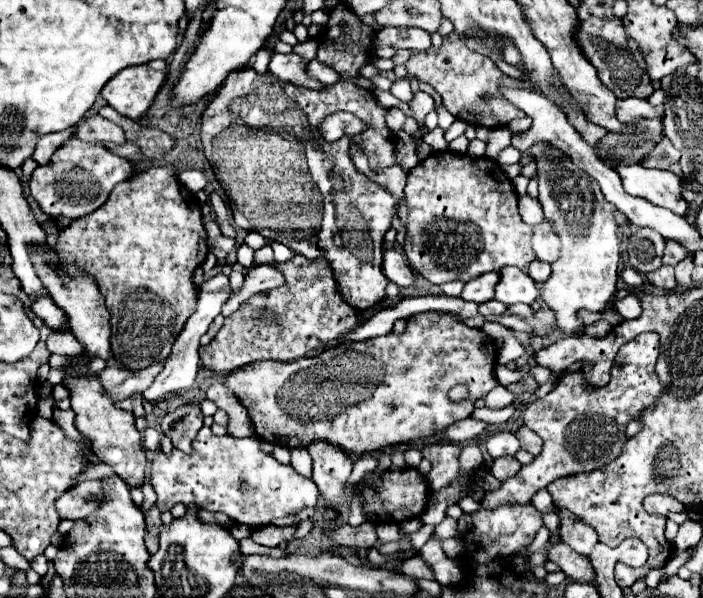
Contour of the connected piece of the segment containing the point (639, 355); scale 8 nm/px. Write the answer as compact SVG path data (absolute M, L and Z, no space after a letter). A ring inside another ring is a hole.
M640 334L626 342L616 354L606 386L592 386L582 372L568 372L558 378L552 392L526 404L524 424L544 440L542 452L530 464L522 466L516 476L504 480L498 490L486 492L480 506L492 510L510 502L526 504L552 480L604 468L616 460L626 446L628 422L638 418L650 404L656 404L658 396L664 392L654 372L658 352L658 334Z

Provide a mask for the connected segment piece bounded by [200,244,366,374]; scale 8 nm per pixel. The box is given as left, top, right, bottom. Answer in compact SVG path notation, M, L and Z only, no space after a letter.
M266 244L254 252L254 264L276 264L284 276L284 284L252 296L252 300L246 300L238 312L224 320L218 336L208 346L200 348L200 364L204 368L224 374L264 358L292 362L304 358L312 350L326 348L334 340L340 342L366 320L366 312L352 308L340 296L332 268L324 256L308 260L296 254L288 262L276 262L271 246Z

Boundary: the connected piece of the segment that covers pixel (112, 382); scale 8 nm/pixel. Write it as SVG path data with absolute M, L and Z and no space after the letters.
M110 364L100 372L98 378L104 384L104 390L116 402L122 402L136 392L144 392L156 378L156 372L160 372L160 364L152 364L152 366L148 366L144 370L136 370L136 372L128 372L124 368L118 368L116 364Z

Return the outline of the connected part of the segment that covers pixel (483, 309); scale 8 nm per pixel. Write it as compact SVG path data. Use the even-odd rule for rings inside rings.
M490 300L490 302L480 304L480 314L482 316L500 316L504 312L506 312L506 306L500 304L498 300Z

